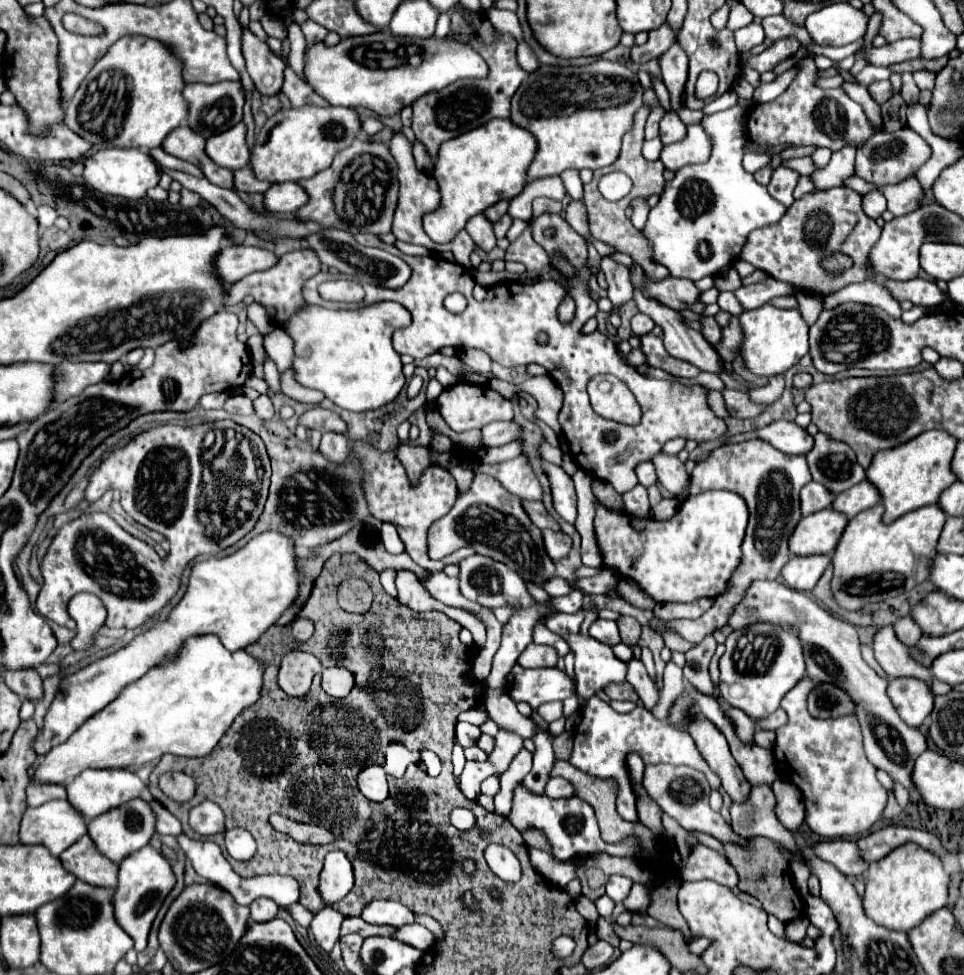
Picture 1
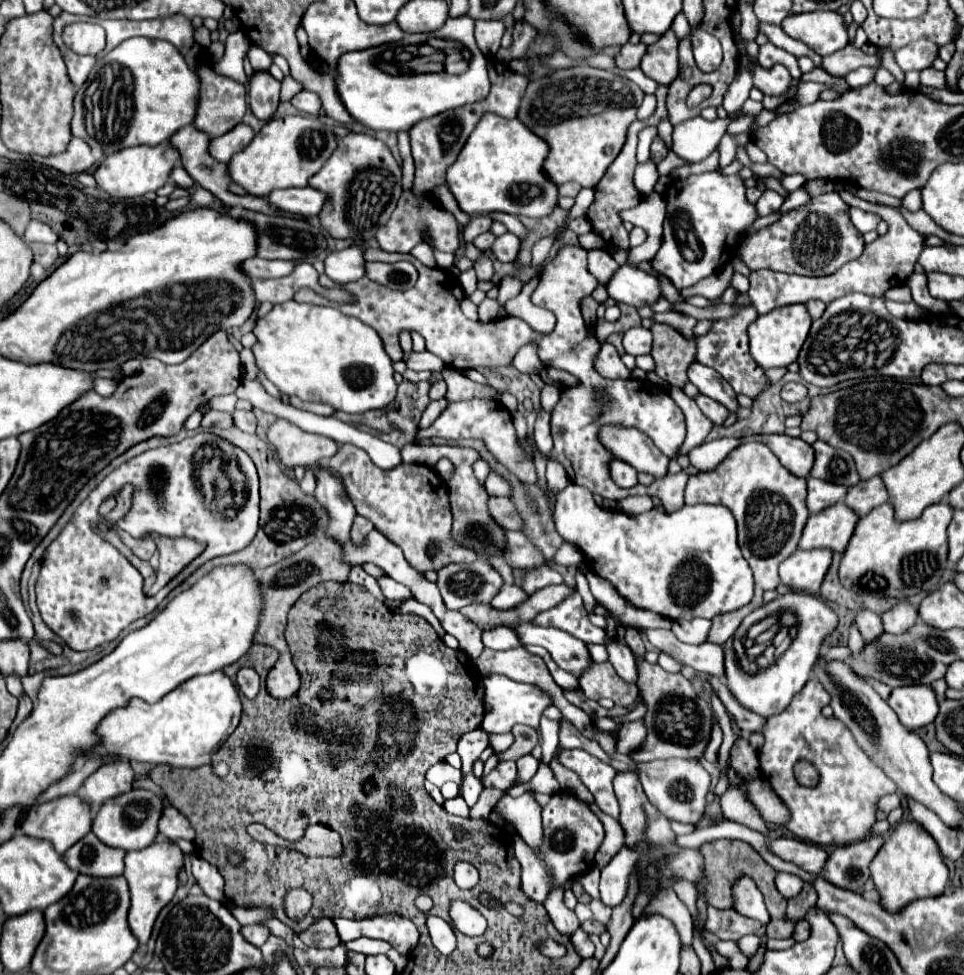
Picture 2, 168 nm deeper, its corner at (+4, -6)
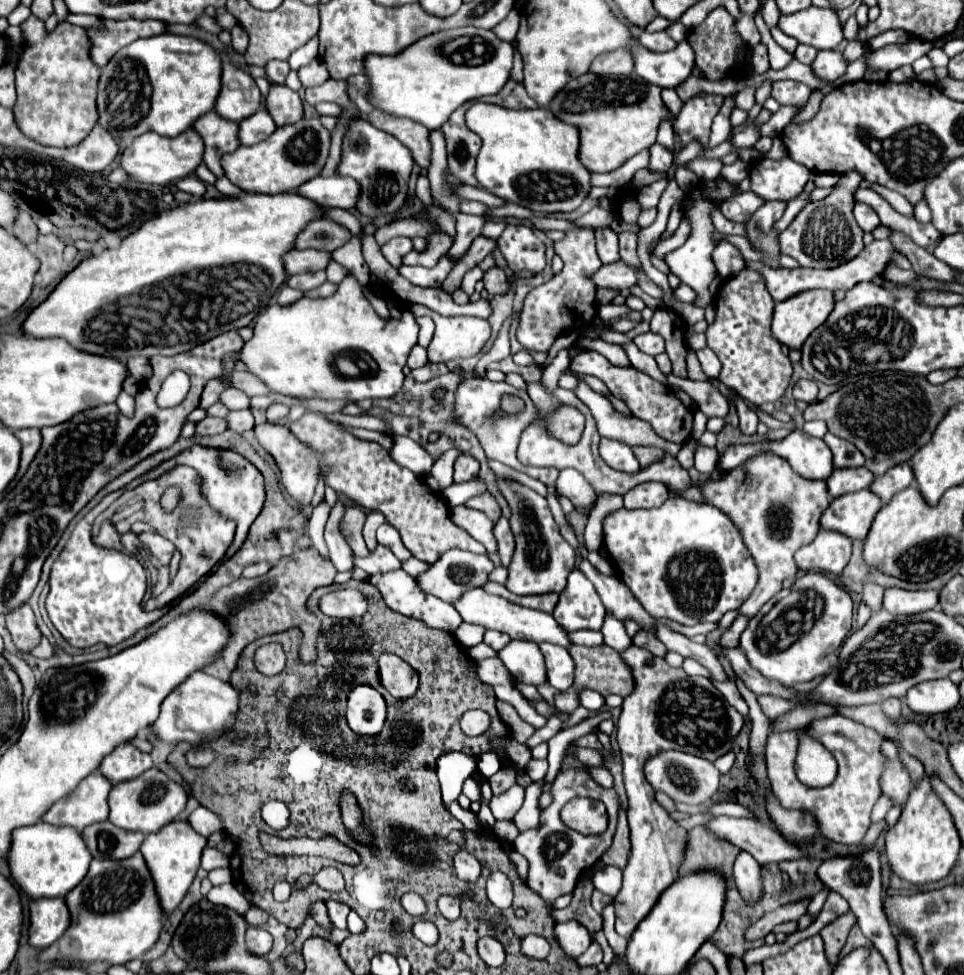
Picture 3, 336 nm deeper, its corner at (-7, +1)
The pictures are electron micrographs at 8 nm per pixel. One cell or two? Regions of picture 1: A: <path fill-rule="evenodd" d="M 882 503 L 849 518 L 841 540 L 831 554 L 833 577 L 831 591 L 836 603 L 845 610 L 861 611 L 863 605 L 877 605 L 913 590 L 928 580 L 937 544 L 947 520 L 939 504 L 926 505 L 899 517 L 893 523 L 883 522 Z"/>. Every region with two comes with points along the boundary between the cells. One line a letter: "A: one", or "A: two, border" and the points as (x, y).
A: one

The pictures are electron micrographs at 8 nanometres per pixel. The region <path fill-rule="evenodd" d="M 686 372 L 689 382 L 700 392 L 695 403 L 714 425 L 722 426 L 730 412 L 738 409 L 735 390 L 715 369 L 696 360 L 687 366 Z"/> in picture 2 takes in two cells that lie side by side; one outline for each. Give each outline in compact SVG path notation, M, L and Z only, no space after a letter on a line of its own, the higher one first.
M693 361L686 369L689 382L693 383L700 394L712 397L729 408L729 412L736 412L738 409L735 390L715 369L706 367L698 361Z
M699 394L694 401L705 417L709 418L714 425L722 426L730 415L728 407L707 395Z

